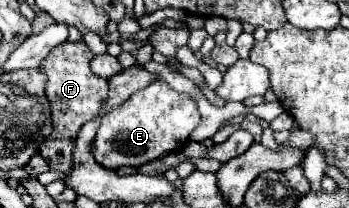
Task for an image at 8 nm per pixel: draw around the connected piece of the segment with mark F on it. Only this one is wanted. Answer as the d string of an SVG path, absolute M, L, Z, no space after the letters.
M64 41L62 45L56 45L42 61L40 69L46 73L46 97L50 101L52 111L52 133L46 137L46 141L40 145L40 155L46 159L52 171L66 173L72 169L72 151L74 151L74 139L80 131L80 127L86 121L92 121L102 105L102 99L108 95L108 81L102 77L96 77L90 71L92 51L84 41Z

